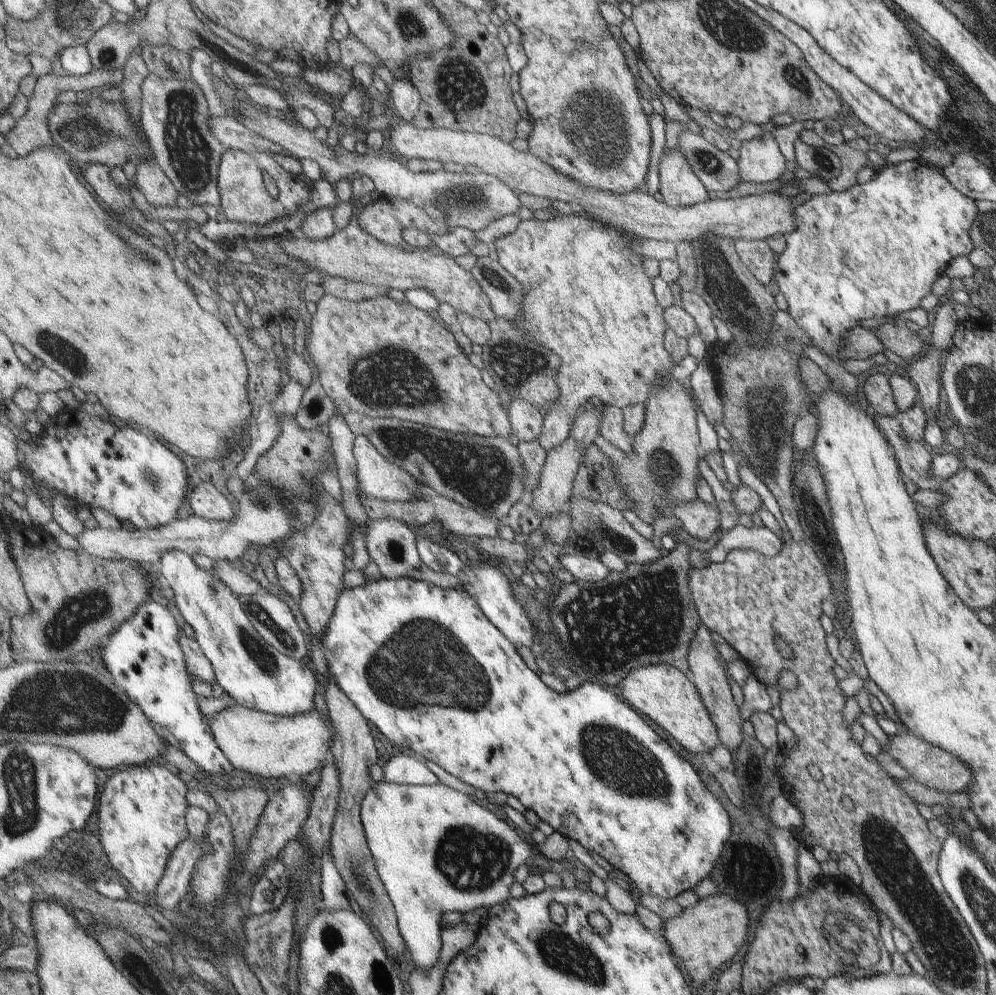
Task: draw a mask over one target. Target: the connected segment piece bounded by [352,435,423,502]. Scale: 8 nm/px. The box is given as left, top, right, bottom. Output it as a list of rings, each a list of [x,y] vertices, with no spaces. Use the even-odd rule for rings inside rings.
[[[356,435],[354,444],[352,444],[352,454],[354,454],[354,462],[356,462],[359,494],[366,494],[366,496],[380,498],[380,500],[400,500],[400,502],[408,502],[408,500],[422,496],[422,484],[410,472],[392,464],[388,458],[384,458],[366,436]]]

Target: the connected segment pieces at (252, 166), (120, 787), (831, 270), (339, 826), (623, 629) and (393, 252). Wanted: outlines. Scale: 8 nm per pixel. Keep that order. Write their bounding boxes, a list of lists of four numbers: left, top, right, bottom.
[[218,148,311,225],[99,763,191,894],[774,159,979,360],[326,678,407,959],[544,543,702,684],[286,220,494,323]]

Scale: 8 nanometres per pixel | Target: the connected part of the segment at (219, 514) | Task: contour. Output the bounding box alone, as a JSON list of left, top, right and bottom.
[190,482,236,522]

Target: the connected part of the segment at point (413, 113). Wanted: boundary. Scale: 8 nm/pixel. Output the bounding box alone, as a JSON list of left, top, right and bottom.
[390,79,421,123]

